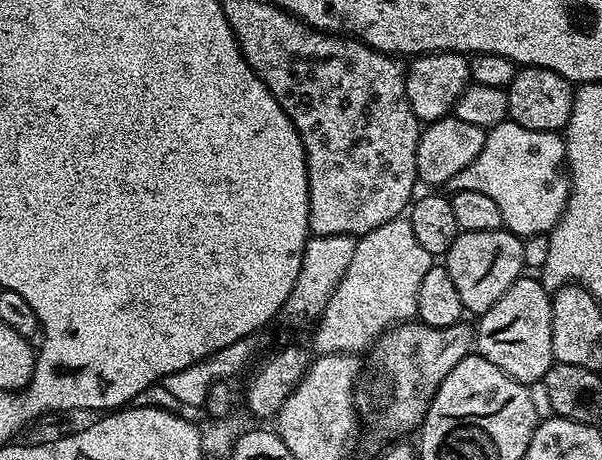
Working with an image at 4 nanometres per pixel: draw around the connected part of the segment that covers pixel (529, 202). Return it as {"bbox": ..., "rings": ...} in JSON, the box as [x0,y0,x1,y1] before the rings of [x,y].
{"bbox":[449,121,571,235],"rings":[[[510,121],[498,123],[487,131],[481,153],[451,179],[449,187],[452,192],[485,193],[501,209],[503,227],[513,235],[547,235],[559,224],[571,196],[564,136],[554,131],[525,129]]]}

